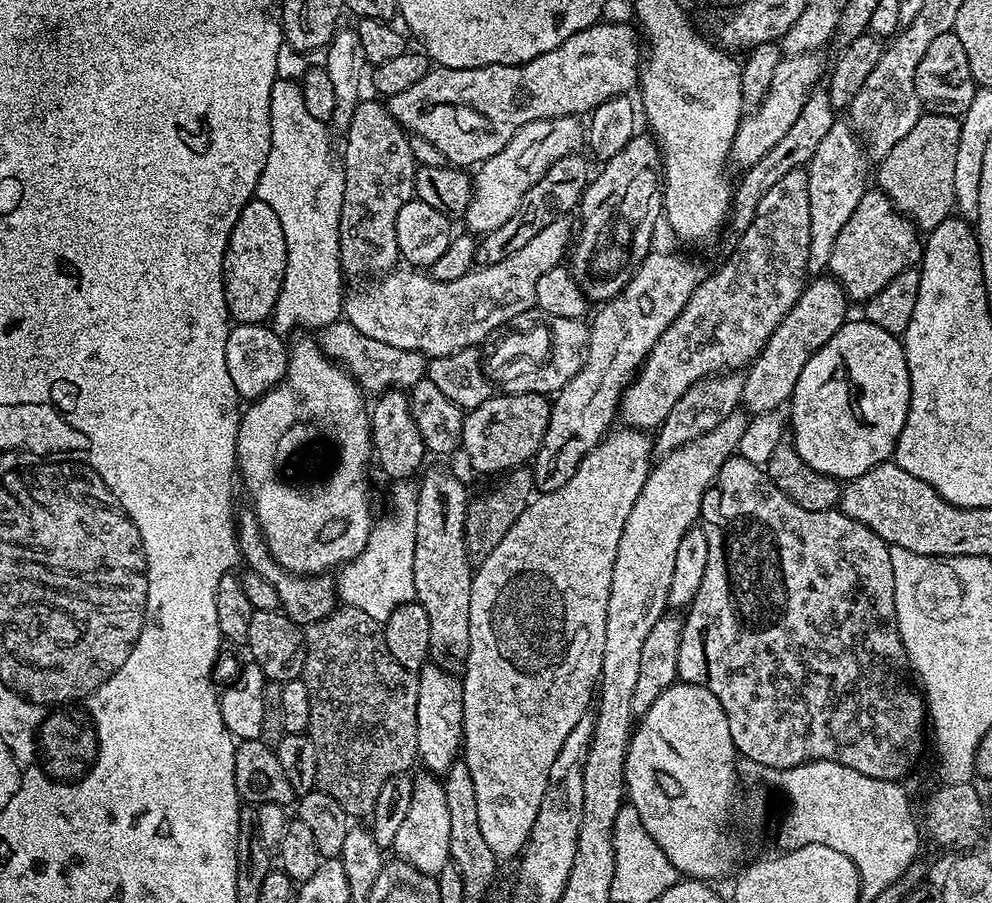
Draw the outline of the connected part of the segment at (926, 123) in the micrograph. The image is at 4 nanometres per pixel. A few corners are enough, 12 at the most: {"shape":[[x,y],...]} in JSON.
{"shape":[[921,114],[875,187],[921,233],[953,215],[959,119]]}

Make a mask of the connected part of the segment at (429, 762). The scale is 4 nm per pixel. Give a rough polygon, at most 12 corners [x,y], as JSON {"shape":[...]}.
{"shape":[[418,673],[419,763],[443,774],[464,743],[463,679]]}

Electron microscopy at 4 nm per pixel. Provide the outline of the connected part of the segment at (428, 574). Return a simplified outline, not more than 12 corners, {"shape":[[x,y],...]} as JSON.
{"shape":[[454,473],[418,484],[415,603],[432,652],[470,650],[470,495]]}

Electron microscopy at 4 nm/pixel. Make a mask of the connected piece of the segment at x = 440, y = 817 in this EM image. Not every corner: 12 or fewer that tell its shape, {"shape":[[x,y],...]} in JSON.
{"shape":[[413,779],[391,851],[422,874],[450,863],[444,785]]}

